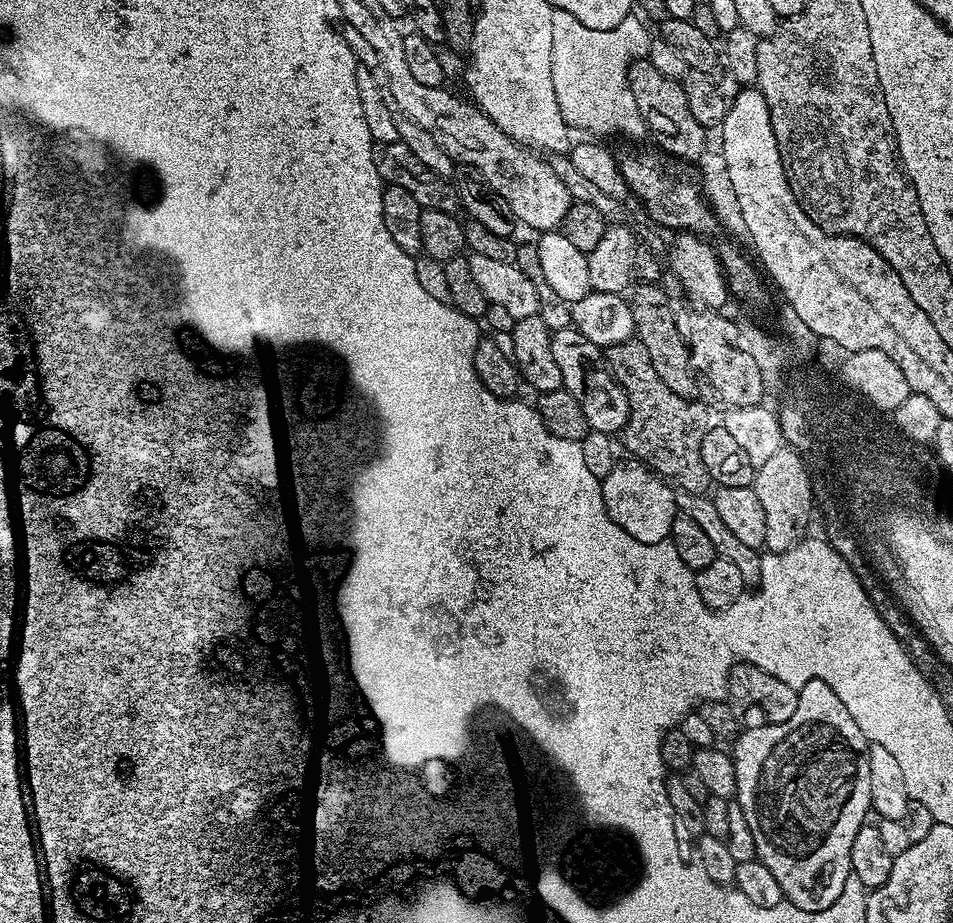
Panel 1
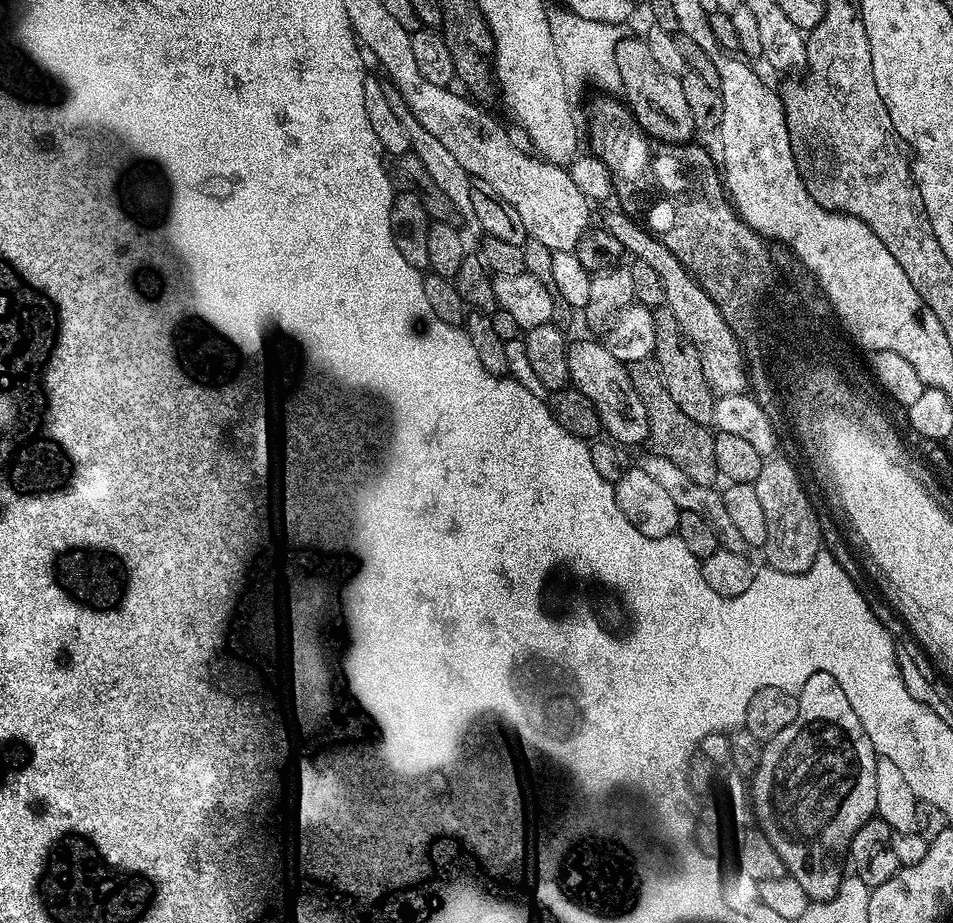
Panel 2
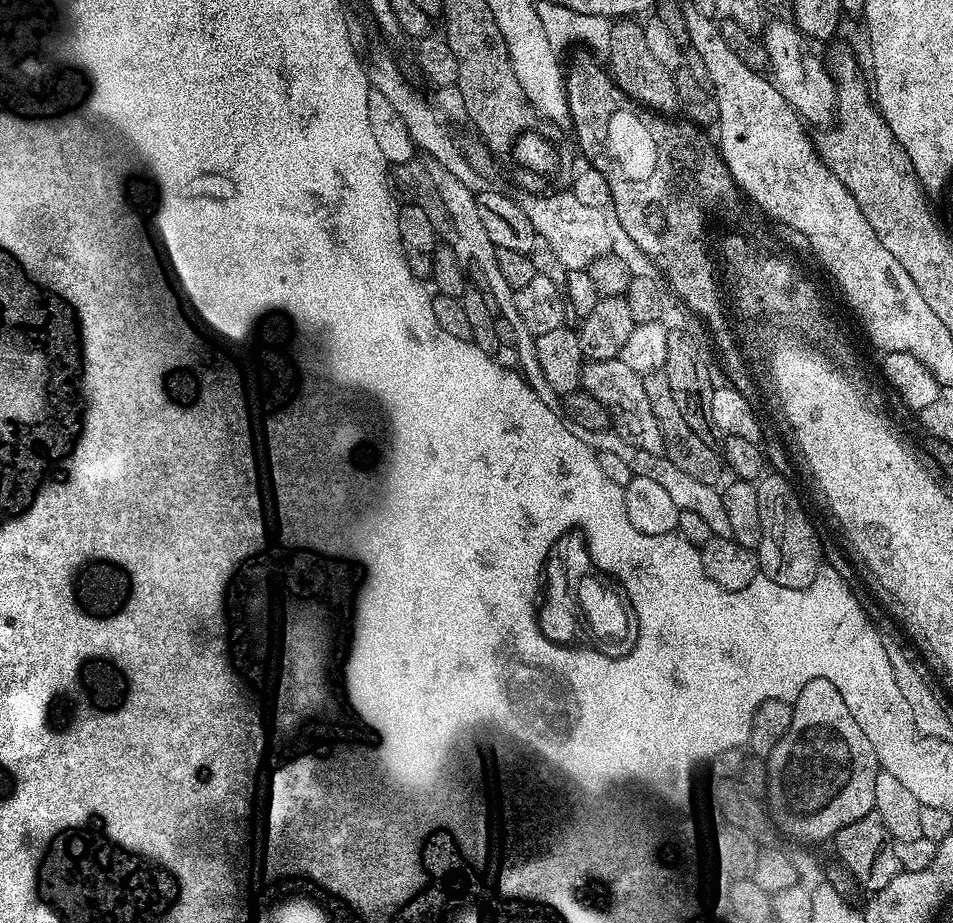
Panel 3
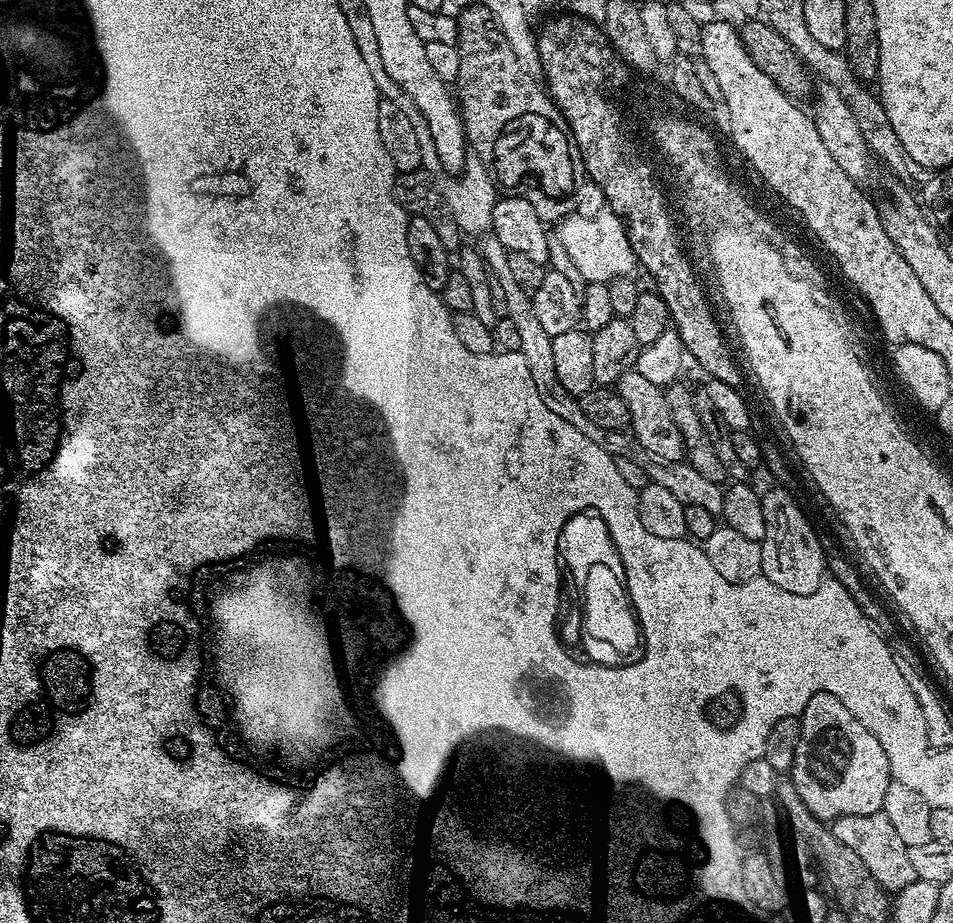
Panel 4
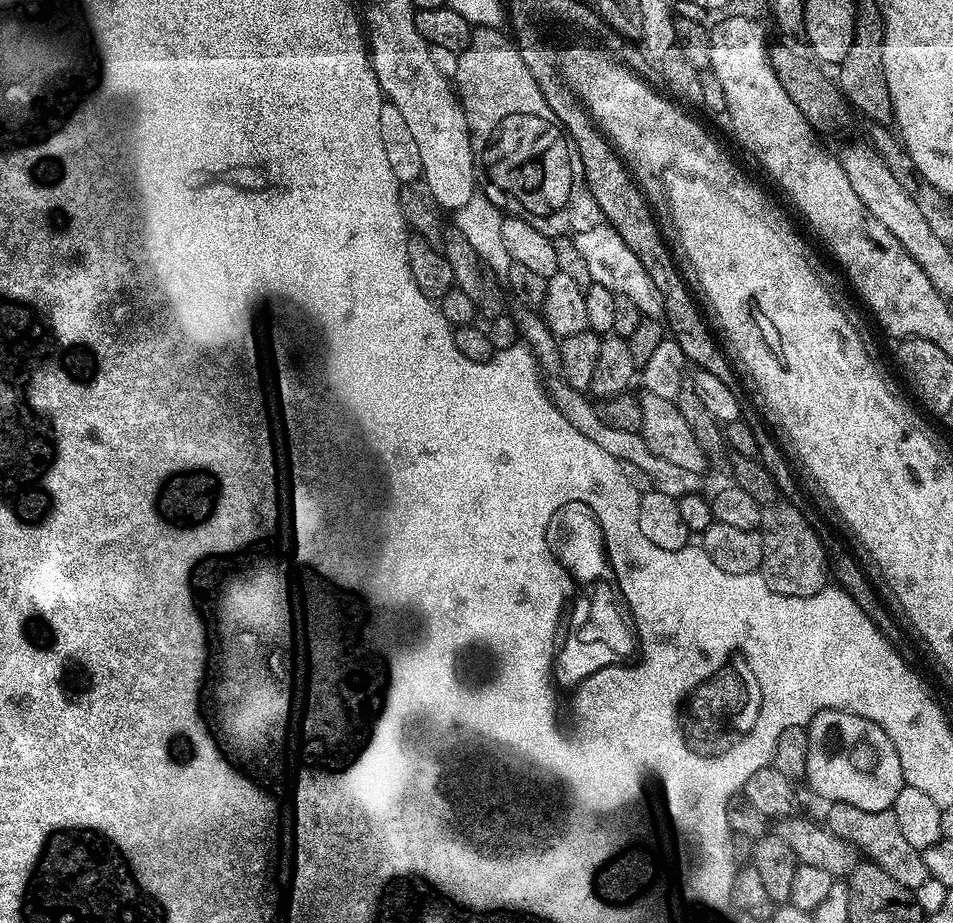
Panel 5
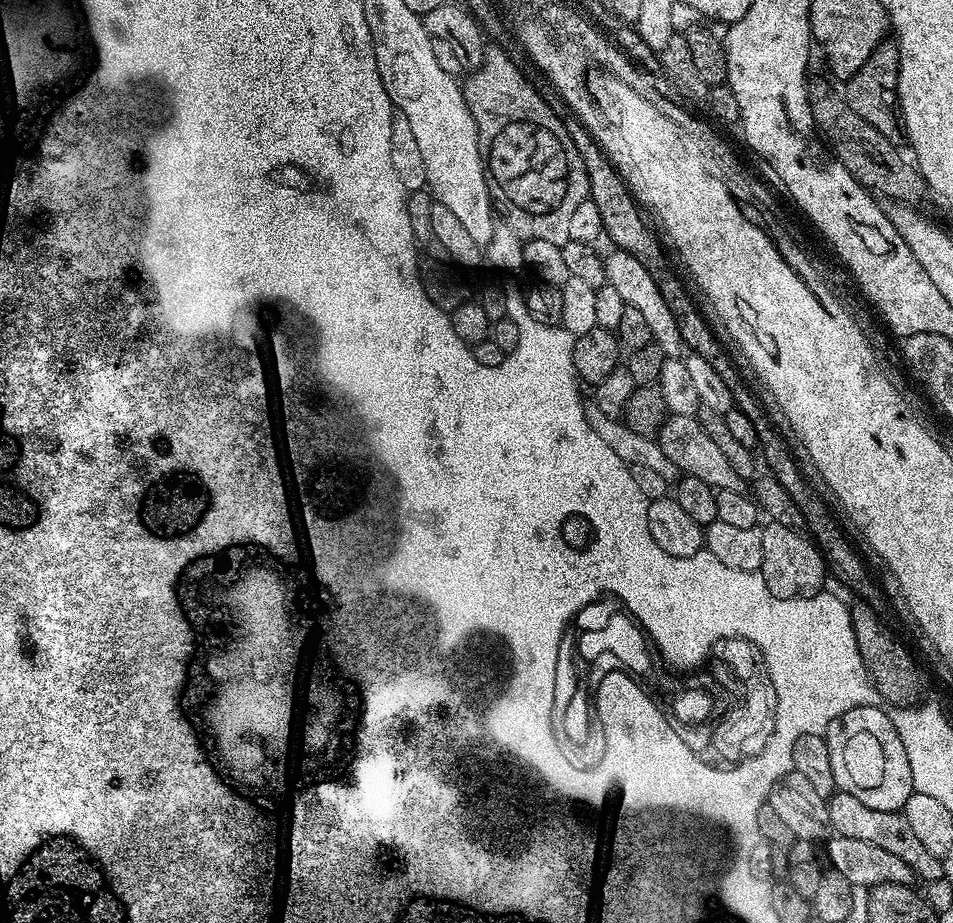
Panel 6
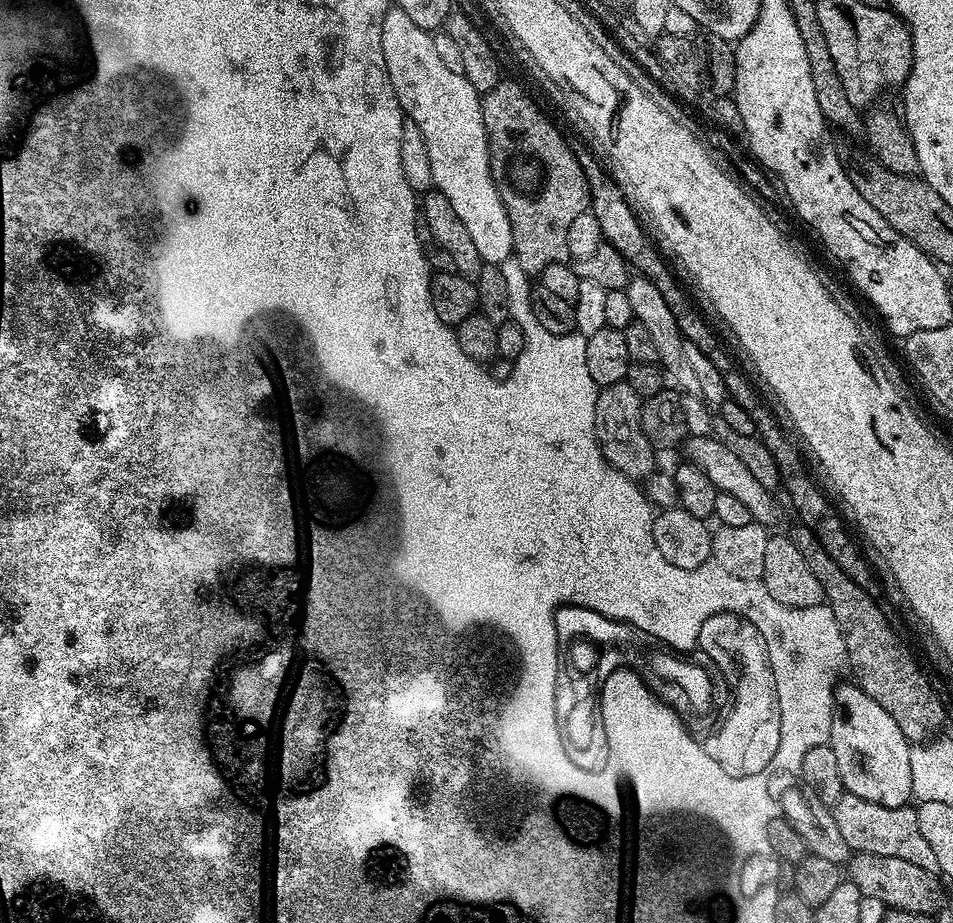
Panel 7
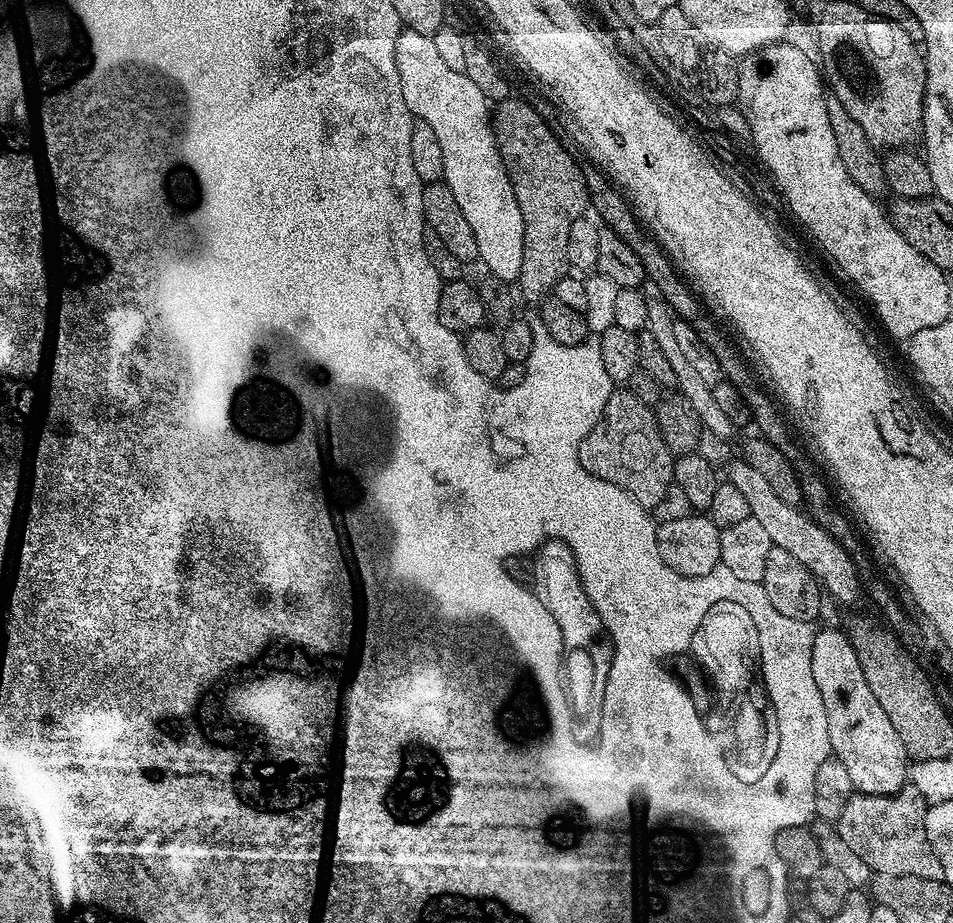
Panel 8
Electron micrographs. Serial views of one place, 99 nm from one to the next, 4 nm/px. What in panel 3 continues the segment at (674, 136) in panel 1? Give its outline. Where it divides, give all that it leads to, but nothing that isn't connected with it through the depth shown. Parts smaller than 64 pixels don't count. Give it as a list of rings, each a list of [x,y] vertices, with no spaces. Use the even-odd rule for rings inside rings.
[[[620,18],[610,30],[610,38],[606,41],[608,48],[607,67],[617,86],[635,102],[654,113],[661,113],[678,101],[676,96],[676,79],[654,58],[650,46],[646,42],[644,25],[636,18]]]

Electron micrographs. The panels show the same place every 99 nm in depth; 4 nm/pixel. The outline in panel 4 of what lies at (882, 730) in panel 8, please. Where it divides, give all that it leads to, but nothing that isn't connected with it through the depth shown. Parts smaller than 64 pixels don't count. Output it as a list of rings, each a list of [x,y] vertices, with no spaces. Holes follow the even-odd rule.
[[[813,696],[798,719],[800,737],[792,756],[790,777],[808,809],[825,822],[844,814],[881,811],[886,802],[886,790],[894,782],[882,742],[835,698]]]

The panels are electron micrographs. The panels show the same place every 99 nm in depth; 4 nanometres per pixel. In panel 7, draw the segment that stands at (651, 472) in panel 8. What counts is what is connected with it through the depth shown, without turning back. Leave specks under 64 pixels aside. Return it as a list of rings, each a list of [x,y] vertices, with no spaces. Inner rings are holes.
[[[625,379],[605,384],[596,393],[596,412],[600,416],[600,449],[606,462],[631,480],[643,481],[657,467],[652,444],[646,438],[640,421],[641,397]]]

